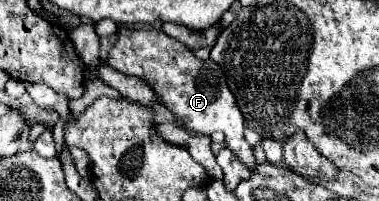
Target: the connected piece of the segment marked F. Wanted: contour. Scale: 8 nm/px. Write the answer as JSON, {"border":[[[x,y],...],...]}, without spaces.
{"border":[[[119,30],[119,38],[113,44],[107,64],[121,74],[135,74],[139,78],[145,78],[163,104],[183,120],[189,132],[193,134],[211,134],[213,130],[221,130],[227,138],[227,148],[237,156],[237,160],[247,166],[251,172],[257,172],[257,158],[253,146],[245,142],[243,130],[245,120],[239,112],[239,106],[235,104],[235,96],[227,86],[227,78],[223,68],[209,60],[195,58],[185,44],[179,44],[179,40],[167,36],[161,30]]]}

